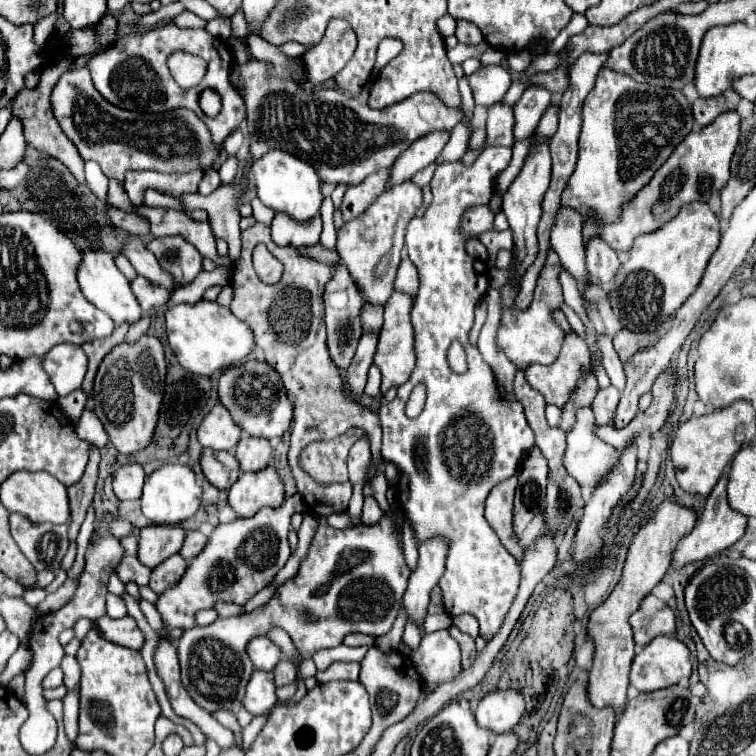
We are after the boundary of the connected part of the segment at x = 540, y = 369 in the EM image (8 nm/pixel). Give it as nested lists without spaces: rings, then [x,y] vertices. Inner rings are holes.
[[[570,333],[565,337],[560,355],[552,365],[530,365],[524,369],[526,381],[534,389],[540,389],[546,403],[554,403],[562,409],[580,375],[589,371],[588,357],[590,352],[585,341],[576,333]]]

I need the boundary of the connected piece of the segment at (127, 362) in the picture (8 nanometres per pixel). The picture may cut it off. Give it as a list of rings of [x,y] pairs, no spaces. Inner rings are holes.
[[[142,335],[136,343],[122,341],[102,359],[92,389],[94,413],[104,423],[112,445],[120,453],[136,453],[150,443],[164,395],[164,377],[166,363],[162,343],[152,335]]]

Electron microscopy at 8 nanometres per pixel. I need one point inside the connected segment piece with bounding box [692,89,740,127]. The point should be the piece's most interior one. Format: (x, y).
(705, 111)

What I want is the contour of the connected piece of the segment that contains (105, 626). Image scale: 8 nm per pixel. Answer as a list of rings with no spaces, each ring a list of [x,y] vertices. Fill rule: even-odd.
[[[104,615],[104,617],[96,619],[94,625],[108,641],[112,641],[116,645],[122,645],[128,649],[142,649],[142,645],[144,645],[144,635],[130,615],[126,615],[122,619],[112,619],[112,617]]]

